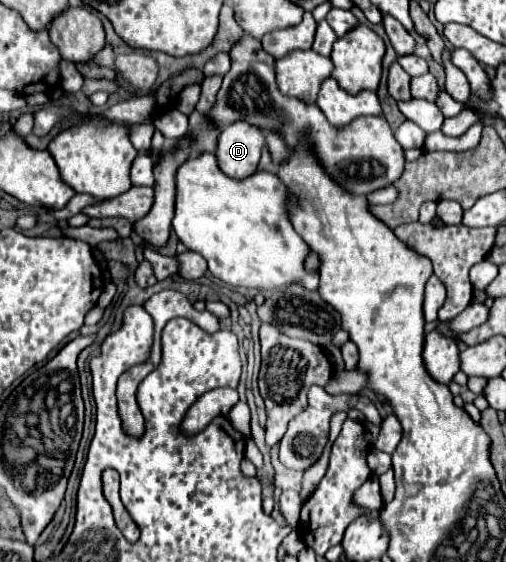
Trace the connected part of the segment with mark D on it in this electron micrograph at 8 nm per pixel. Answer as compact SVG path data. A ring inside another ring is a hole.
M236 121L222 129L218 139L218 165L232 179L246 179L258 171L264 135L256 125Z

